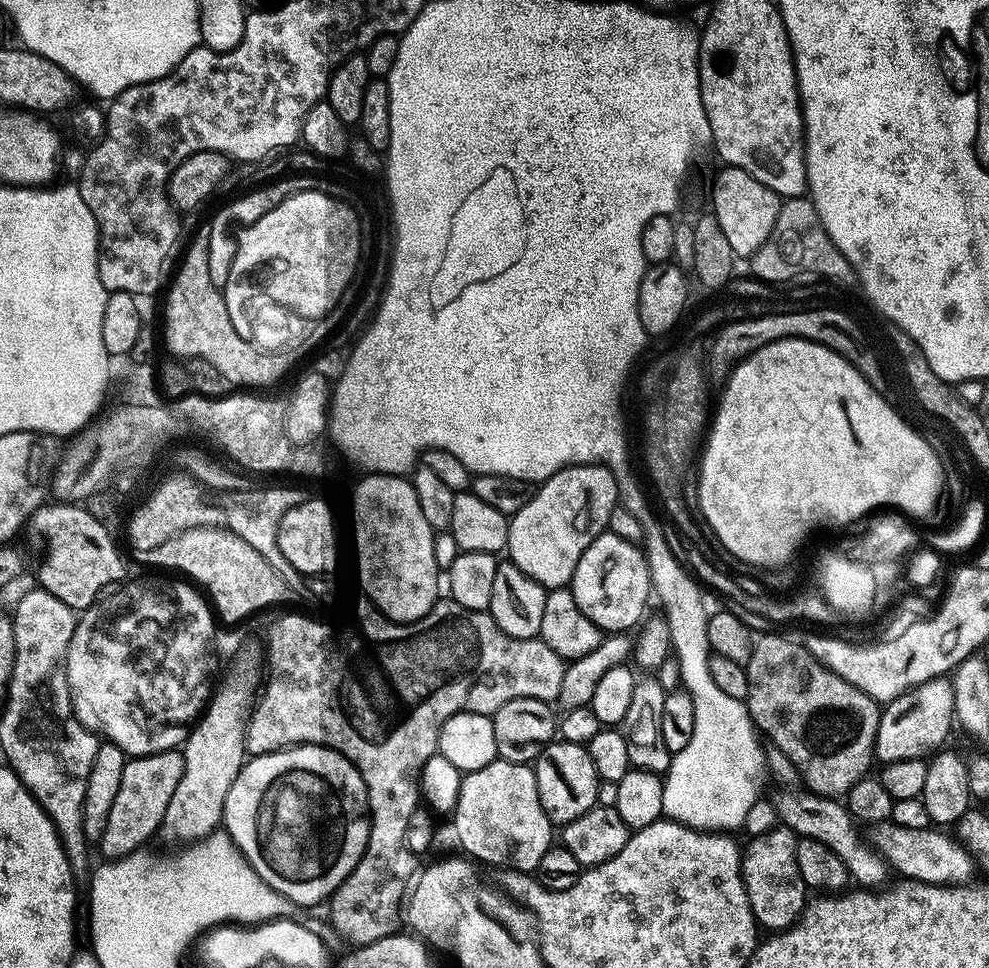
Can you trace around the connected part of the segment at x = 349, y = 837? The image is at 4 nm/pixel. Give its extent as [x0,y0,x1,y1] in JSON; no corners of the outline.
[223,744,368,906]

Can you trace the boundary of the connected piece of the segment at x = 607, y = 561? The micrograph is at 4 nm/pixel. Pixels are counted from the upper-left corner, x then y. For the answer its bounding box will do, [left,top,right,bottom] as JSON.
[570,530,654,634]

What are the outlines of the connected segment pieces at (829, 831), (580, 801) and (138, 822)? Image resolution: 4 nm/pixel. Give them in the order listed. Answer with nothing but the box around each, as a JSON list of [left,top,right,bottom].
[[778,790,890,890],[534,739,601,825],[98,750,184,860]]

